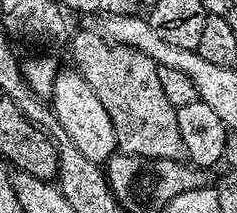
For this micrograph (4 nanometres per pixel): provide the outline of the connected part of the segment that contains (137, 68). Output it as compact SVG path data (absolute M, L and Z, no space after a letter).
M83 29L75 33L69 41L69 50L75 61L74 68L82 76L95 96L107 110L116 135L117 148L122 154L139 157L143 161L175 161L187 159L186 148L183 146L182 135L179 133L177 109L168 102L167 95L160 86L157 62L143 55L141 51L126 45L115 45L101 36L96 30Z

